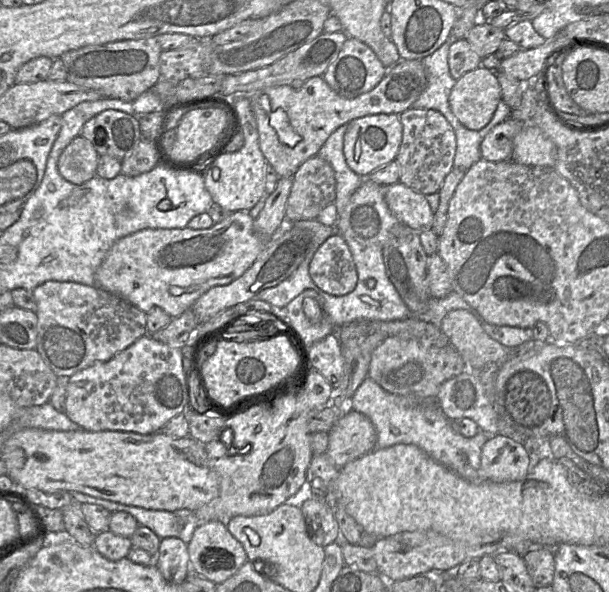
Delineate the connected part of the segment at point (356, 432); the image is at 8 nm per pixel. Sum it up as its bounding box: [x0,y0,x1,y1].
[326,411,377,468]

